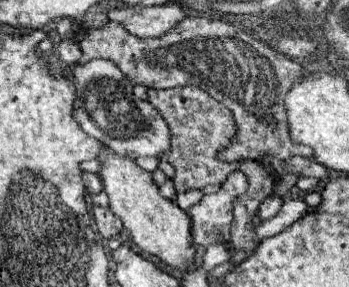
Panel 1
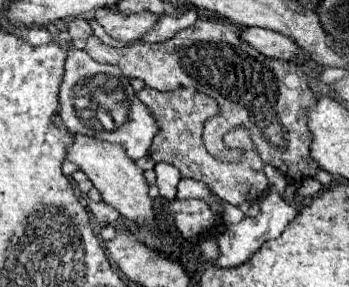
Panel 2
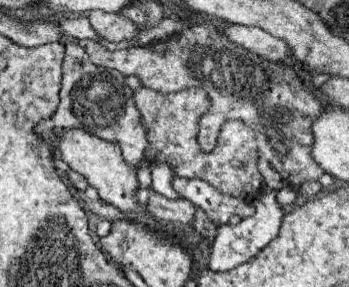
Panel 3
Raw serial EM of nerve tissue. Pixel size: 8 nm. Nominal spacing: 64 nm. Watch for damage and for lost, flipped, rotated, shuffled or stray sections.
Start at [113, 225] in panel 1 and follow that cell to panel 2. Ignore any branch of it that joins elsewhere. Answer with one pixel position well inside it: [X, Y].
[105, 214]

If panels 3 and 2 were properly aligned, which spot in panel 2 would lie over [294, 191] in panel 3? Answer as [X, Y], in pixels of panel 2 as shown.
[294, 191]

